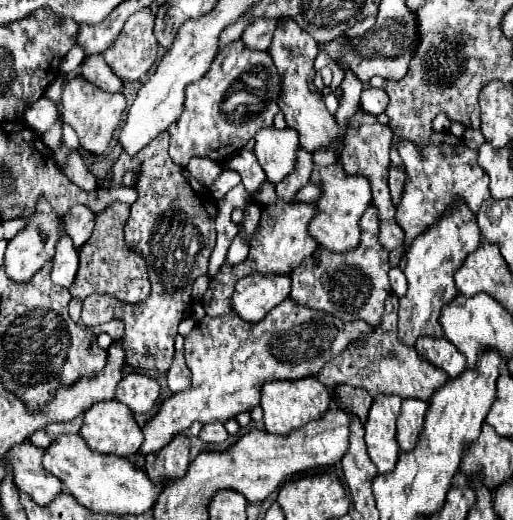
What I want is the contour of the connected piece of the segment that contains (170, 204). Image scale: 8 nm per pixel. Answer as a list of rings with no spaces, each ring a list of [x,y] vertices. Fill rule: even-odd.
[[[162,133],[136,157],[126,157],[122,153],[112,169],[114,187],[122,187],[122,175],[128,171],[136,171],[138,177],[134,185],[138,191],[138,201],[132,205],[124,231],[128,245],[136,249],[148,263],[152,283],[150,297],[128,305],[114,301],[114,297],[94,293],[86,297],[82,309],[82,323],[86,327],[94,327],[104,319],[122,319],[126,325],[126,365],[156,373],[166,373],[170,369],[178,325],[190,313],[192,283],[196,277],[206,275],[208,269],[208,259],[216,241],[214,219],[218,213],[216,201],[210,197],[206,187],[194,181],[184,167],[178,167],[170,161],[168,143],[168,133]]]

